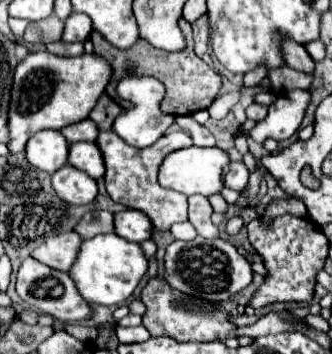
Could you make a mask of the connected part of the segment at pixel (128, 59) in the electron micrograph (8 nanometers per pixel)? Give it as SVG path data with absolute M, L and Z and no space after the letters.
M181 19L181 31L185 31L185 39L187 39L187 49L181 51L181 53L169 53L169 51L155 49L145 39L139 39L129 49L117 49L115 45L109 45L109 41L105 41L105 37L101 33L93 31L91 33L91 41L95 45L95 53L101 55L103 59L107 59L111 63L111 67L113 67L113 79L111 79L111 83L107 87L109 97L115 99L115 101L121 101L121 97L117 95L117 83L123 77L129 77L129 75L133 75L133 77L151 75L151 77L157 77L165 85L165 89L167 89L167 95L165 95L165 99L161 103L161 109L165 113L171 113L171 115L189 115L189 113L207 109L215 101L215 97L219 95L221 77L195 55L191 25L185 19Z

